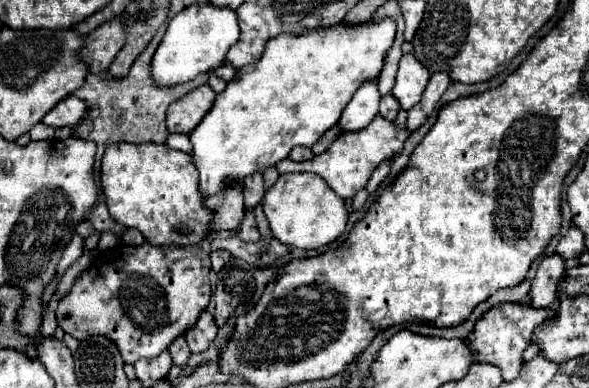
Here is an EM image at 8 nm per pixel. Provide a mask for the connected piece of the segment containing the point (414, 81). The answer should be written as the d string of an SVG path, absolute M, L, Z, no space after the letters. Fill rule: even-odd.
M404 54L398 64L396 84L392 88L392 96L400 102L402 110L410 110L418 104L428 80L430 72L412 54Z

